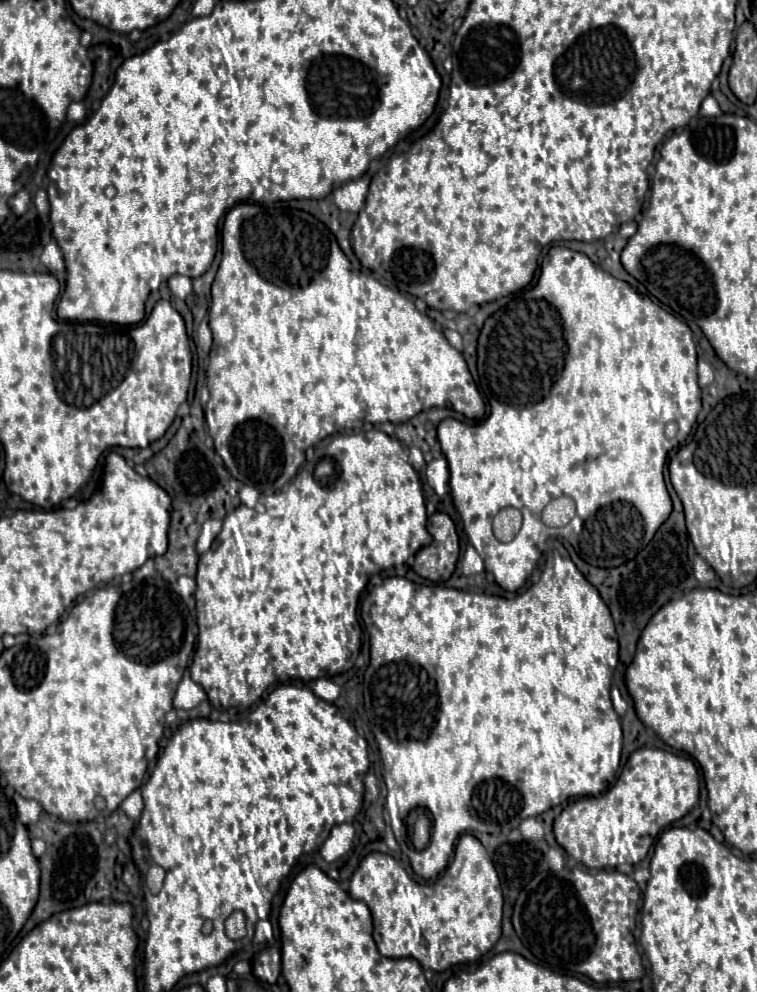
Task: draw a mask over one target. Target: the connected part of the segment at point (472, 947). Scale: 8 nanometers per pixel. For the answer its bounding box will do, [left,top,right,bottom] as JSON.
[350,835,502,971]

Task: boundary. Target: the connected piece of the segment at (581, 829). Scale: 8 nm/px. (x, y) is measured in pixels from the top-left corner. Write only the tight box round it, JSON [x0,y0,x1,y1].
[554,749,700,869]

